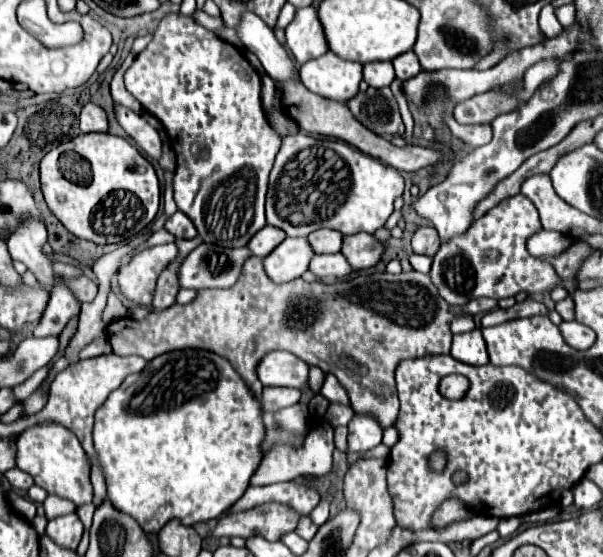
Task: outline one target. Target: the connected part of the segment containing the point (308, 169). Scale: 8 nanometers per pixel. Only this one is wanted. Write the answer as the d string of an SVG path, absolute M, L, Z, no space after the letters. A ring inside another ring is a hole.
M284 136L274 168L270 172L268 196L266 196L266 220L270 226L284 230L288 236L308 236L320 228L332 228L344 236L368 232L374 234L386 224L394 212L394 198L404 192L404 178L398 170L382 164L380 160L360 152L358 148L340 140L314 140L312 136Z

